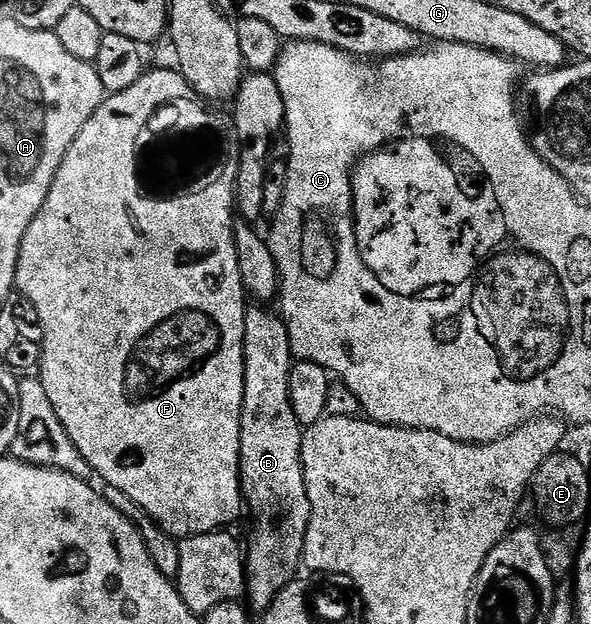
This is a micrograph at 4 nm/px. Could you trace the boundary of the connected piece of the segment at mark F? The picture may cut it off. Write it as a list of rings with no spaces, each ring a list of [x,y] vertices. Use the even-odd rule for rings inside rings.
[[[149,68],[146,69],[143,76],[139,76],[139,80],[135,80],[135,84],[131,84],[131,88],[123,88],[123,92],[110,94],[106,97],[104,104],[95,112],[95,116],[91,116],[91,120],[87,120],[87,124],[83,124],[83,132],[79,132],[79,136],[75,136],[75,144],[71,144],[67,156],[63,156],[63,164],[59,164],[59,172],[51,184],[51,192],[47,192],[47,200],[43,204],[39,216],[35,216],[31,228],[27,228],[27,236],[23,236],[23,244],[19,252],[19,264],[17,265],[16,285],[20,297],[31,300],[31,304],[35,304],[35,312],[39,312],[39,320],[43,324],[43,356],[41,357],[39,377],[48,398],[51,399],[52,406],[55,407],[55,416],[59,416],[59,424],[63,424],[67,436],[71,436],[71,444],[75,444],[75,448],[79,448],[83,460],[87,460],[87,464],[91,464],[94,475],[98,479],[102,478],[106,487],[119,489],[121,492],[125,492],[127,496],[131,496],[132,500],[135,500],[136,504],[143,508],[143,511],[153,522],[157,523],[170,537],[178,540],[232,527],[232,522],[240,516],[241,510],[243,514],[241,409],[243,408],[243,396],[245,395],[243,328],[245,327],[245,312],[247,309],[247,295],[245,293],[245,285],[241,279],[241,273],[239,272],[239,260],[235,260],[235,240],[233,239],[233,223],[235,221],[234,201],[223,198],[153,198],[157,196],[137,194],[136,183],[133,181],[133,145],[137,140],[137,134],[141,130],[141,125],[146,122],[145,117],[154,108],[161,106],[159,100],[166,99],[167,96],[183,96],[185,94],[194,93],[191,84],[187,84],[187,80],[182,76],[180,70],[176,68],[170,68],[170,70],[153,70],[153,68]]]

